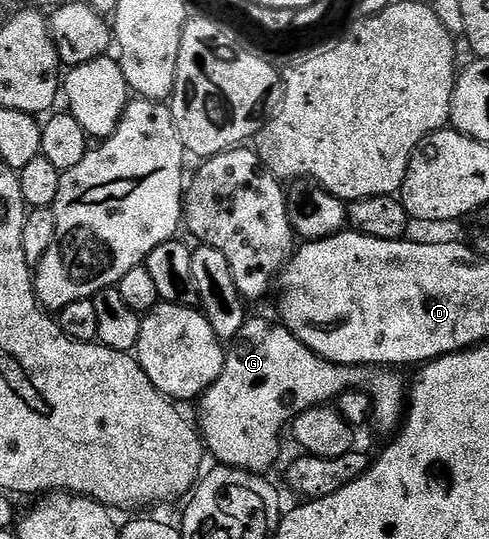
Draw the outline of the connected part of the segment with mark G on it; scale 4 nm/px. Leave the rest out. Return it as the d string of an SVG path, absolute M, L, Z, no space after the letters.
M261 317L255 318L254 321L253 318L246 320L237 340L228 346L225 355L225 366L222 369L222 374L219 375L219 379L215 380L215 383L210 386L205 393L201 394L199 404L197 405L201 406L197 409L197 417L195 416L196 428L200 432L208 456L210 458L214 457L214 459L217 460L214 462L220 463L222 466L231 469L243 469L246 473L256 473L258 475L264 474L266 472L264 469L269 469L276 463L277 456L281 453L281 432L283 432L284 429L286 432L287 426L295 420L300 413L307 411L308 409L316 409L324 406L326 403L332 402L334 399L340 397L345 390L356 389L366 384L364 382L366 373L364 368L355 365L336 365L330 361L324 361L318 353L308 349L307 346L305 346L305 344L302 343L289 329L286 329L284 325L278 323L276 320L273 321L264 321Z

